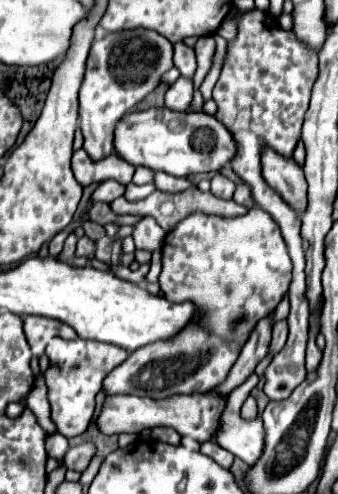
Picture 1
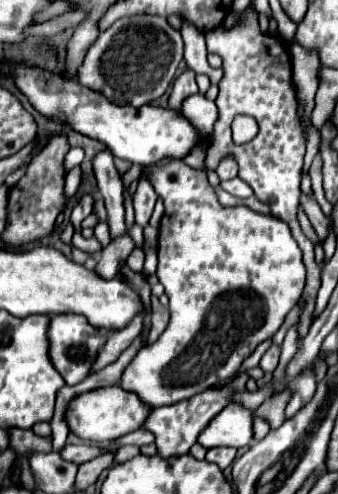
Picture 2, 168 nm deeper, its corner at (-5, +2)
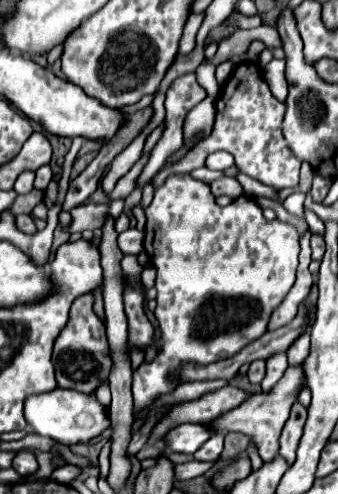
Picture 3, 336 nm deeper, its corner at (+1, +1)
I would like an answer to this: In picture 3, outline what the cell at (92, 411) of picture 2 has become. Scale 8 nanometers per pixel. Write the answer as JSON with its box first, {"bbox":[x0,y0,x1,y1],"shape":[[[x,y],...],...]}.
{"bbox":[24,389,110,445],"shape":[[[54,389],[48,393],[30,395],[28,399],[24,399],[24,417],[34,433],[46,435],[62,445],[88,441],[92,437],[98,437],[104,429],[110,427],[108,415],[94,395],[80,395],[78,391],[68,389]]]}

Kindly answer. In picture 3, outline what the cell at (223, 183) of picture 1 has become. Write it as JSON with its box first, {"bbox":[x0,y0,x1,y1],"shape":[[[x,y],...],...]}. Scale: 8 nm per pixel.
{"bbox":[206,151,234,171],"shape":[[[226,151],[210,153],[210,155],[208,155],[208,159],[206,159],[206,167],[208,167],[208,169],[212,169],[212,171],[228,169],[232,163],[234,163],[234,159],[232,159],[232,155],[228,155]]]}

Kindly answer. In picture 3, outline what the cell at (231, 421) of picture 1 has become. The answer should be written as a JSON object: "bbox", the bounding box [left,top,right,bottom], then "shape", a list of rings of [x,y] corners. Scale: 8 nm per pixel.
{"bbox":[162,423,212,455],"shape":[[[182,423],[172,427],[162,437],[162,445],[166,445],[170,451],[192,455],[196,449],[200,449],[200,445],[204,443],[204,439],[208,439],[208,435],[212,435],[212,431],[206,425]]]}

